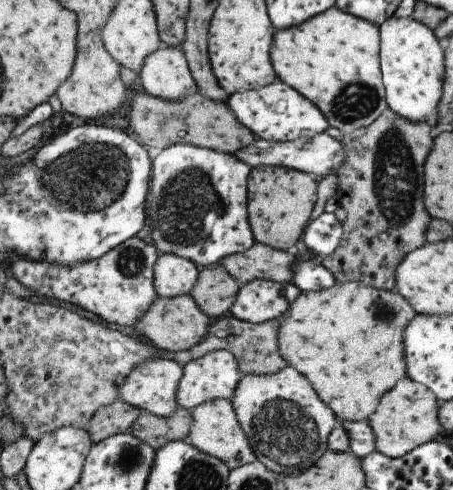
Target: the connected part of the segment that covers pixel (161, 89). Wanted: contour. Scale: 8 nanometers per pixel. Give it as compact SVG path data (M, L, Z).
M161 44L146 57L138 76L143 93L165 101L179 101L198 92L180 47Z

